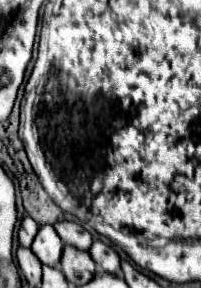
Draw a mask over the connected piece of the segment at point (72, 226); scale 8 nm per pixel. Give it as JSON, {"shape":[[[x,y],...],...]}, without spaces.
{"shape":[[[73,221],[57,223],[55,231],[65,241],[65,245],[71,245],[71,247],[77,247],[77,249],[83,249],[83,251],[89,251],[89,247],[93,243],[91,233],[83,225],[73,223]]]}

